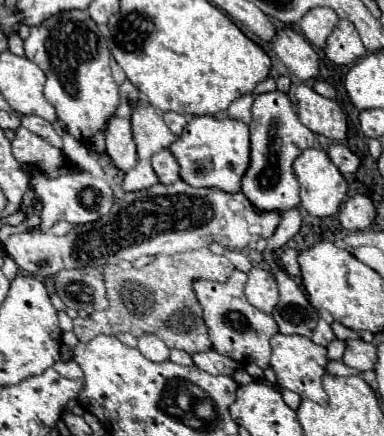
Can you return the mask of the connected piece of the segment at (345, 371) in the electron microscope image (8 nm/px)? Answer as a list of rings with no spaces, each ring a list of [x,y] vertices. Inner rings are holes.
[[[340,360],[328,362],[328,364],[326,364],[326,372],[328,372],[328,374],[334,374],[334,376],[352,376],[352,374],[358,374],[356,370],[344,366]]]

